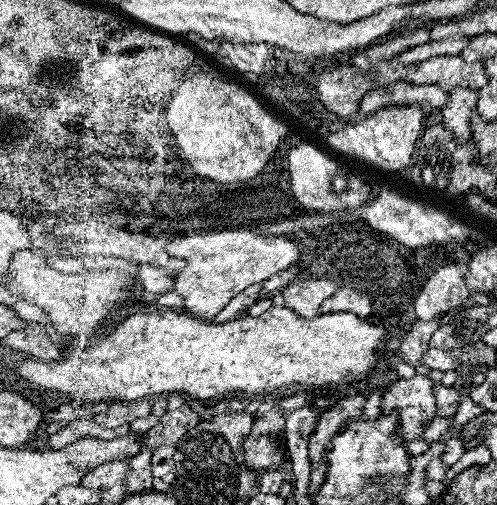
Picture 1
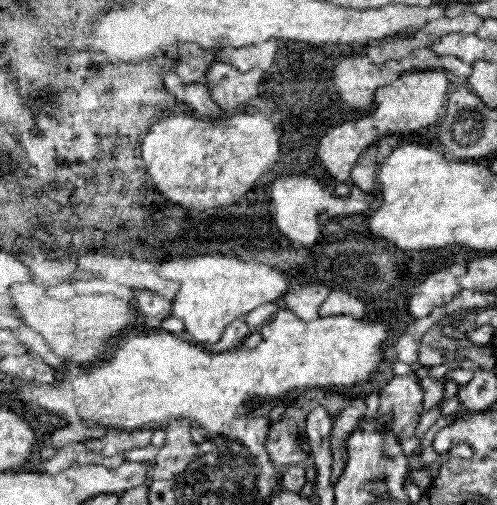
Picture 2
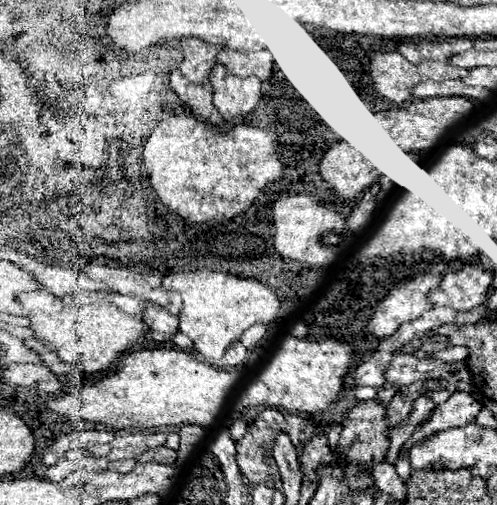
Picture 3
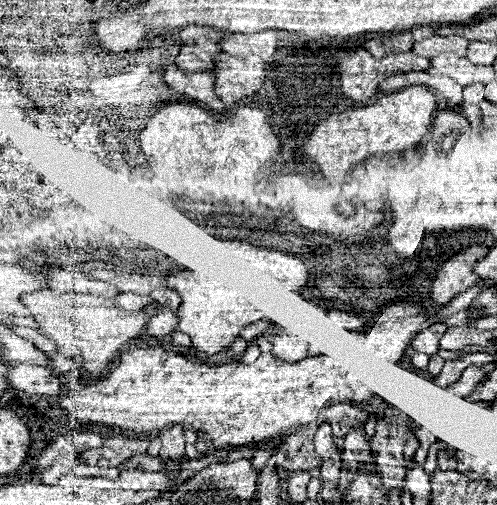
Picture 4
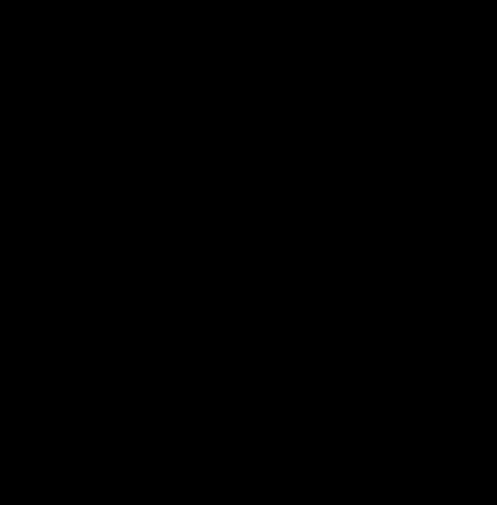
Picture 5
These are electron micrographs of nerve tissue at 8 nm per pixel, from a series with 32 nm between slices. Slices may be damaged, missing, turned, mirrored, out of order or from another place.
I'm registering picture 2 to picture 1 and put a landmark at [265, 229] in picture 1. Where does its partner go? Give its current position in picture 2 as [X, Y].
[245, 256]

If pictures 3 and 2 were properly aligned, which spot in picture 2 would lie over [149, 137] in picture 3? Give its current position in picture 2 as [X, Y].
[146, 137]

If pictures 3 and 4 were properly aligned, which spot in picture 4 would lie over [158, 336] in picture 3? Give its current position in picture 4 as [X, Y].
[151, 333]

